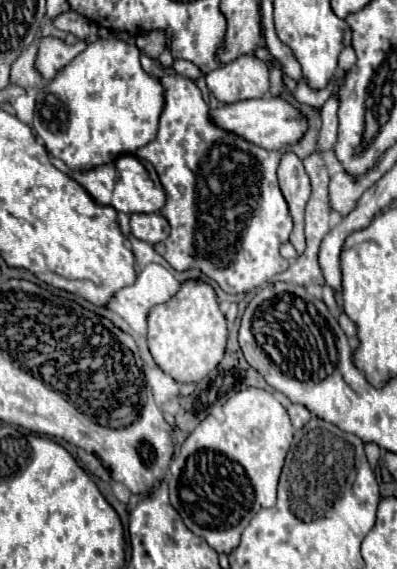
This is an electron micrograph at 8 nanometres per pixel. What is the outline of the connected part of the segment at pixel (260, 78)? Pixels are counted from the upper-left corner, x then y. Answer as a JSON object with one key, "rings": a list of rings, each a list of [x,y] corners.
{"rings":[[[253,53],[243,55],[205,75],[209,91],[221,103],[259,99],[269,91],[267,63]]]}

